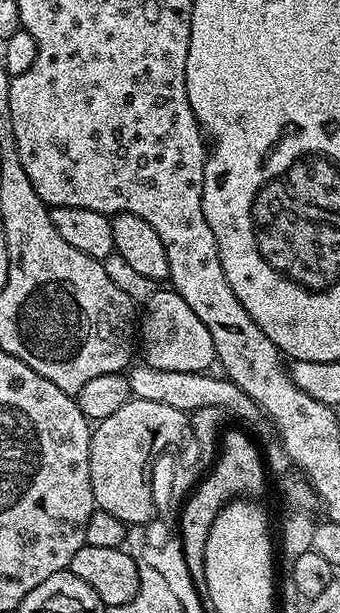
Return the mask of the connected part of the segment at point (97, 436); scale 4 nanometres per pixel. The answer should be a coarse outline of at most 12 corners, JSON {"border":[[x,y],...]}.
{"border":[[133,398],[92,428],[96,507],[123,524],[156,512],[156,436],[189,413]]}

